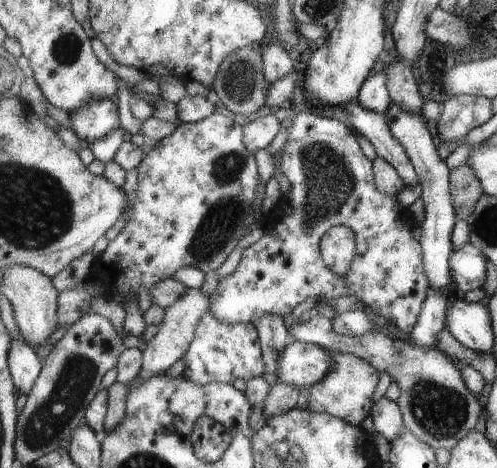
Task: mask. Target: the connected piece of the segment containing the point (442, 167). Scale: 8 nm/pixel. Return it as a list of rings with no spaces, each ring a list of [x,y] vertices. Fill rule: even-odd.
[[[394,102],[385,116],[388,118],[390,129],[396,139],[406,148],[412,165],[417,171],[419,182],[423,185],[423,201],[425,202],[425,219],[420,228],[422,230],[419,242],[423,246],[423,260],[427,278],[431,289],[448,295],[452,290],[453,277],[451,274],[451,259],[455,254],[452,246],[452,230],[456,226],[457,211],[451,194],[451,170],[446,162],[438,155],[434,136],[426,126],[424,116],[402,111]]]

